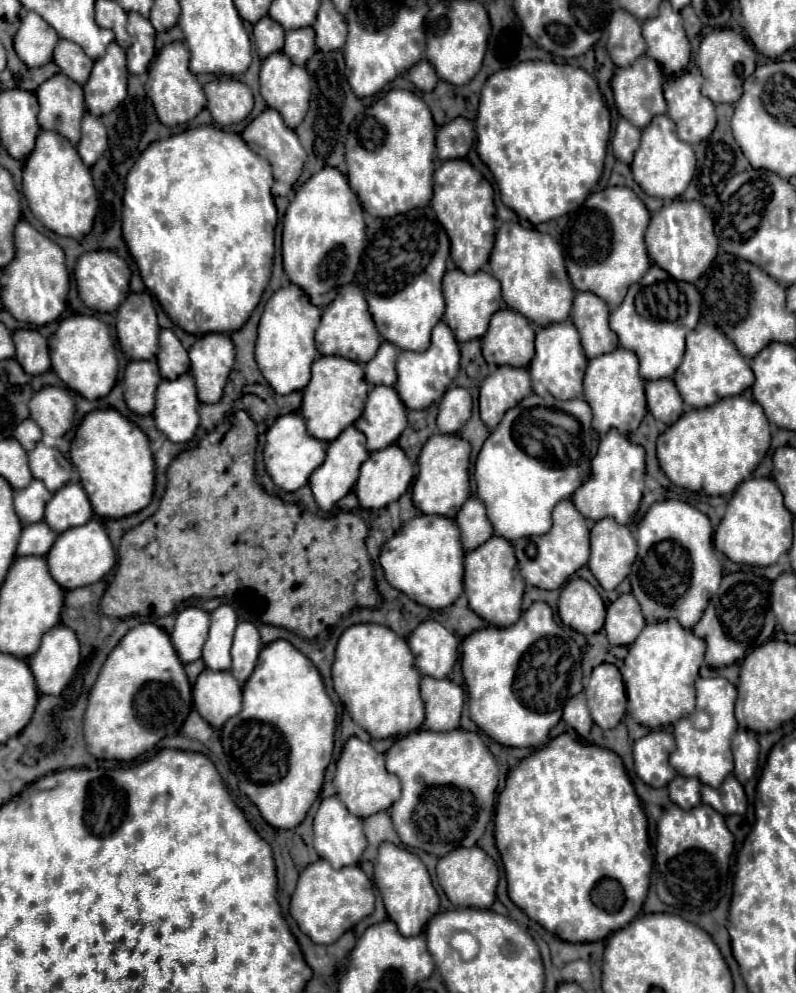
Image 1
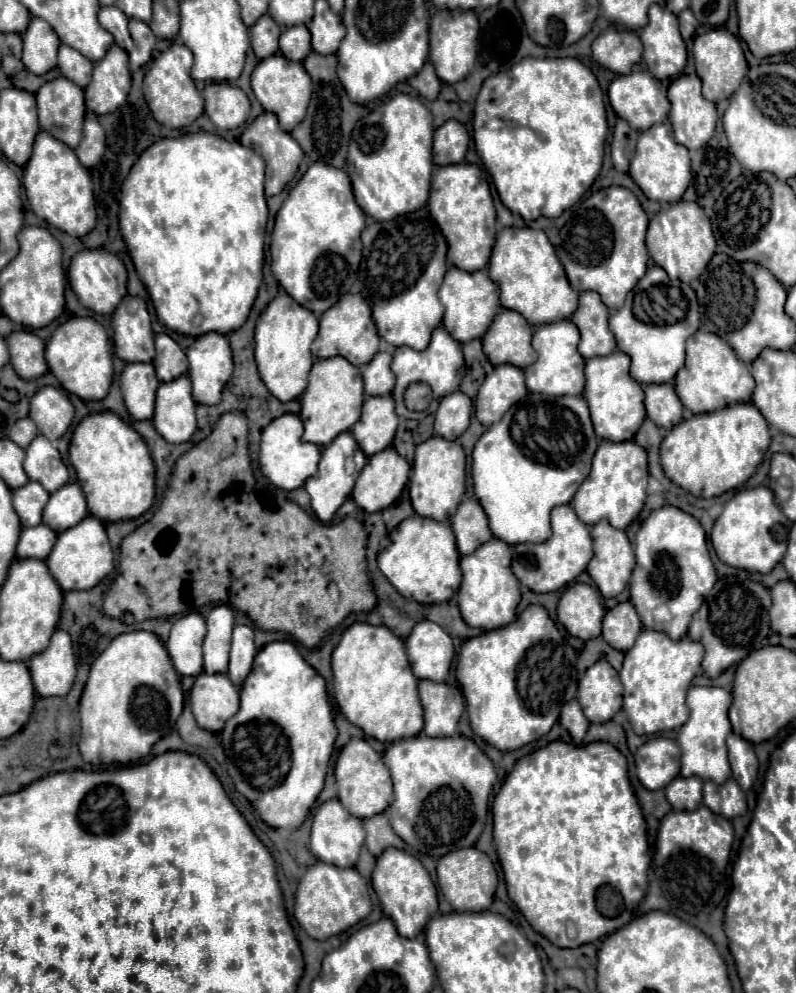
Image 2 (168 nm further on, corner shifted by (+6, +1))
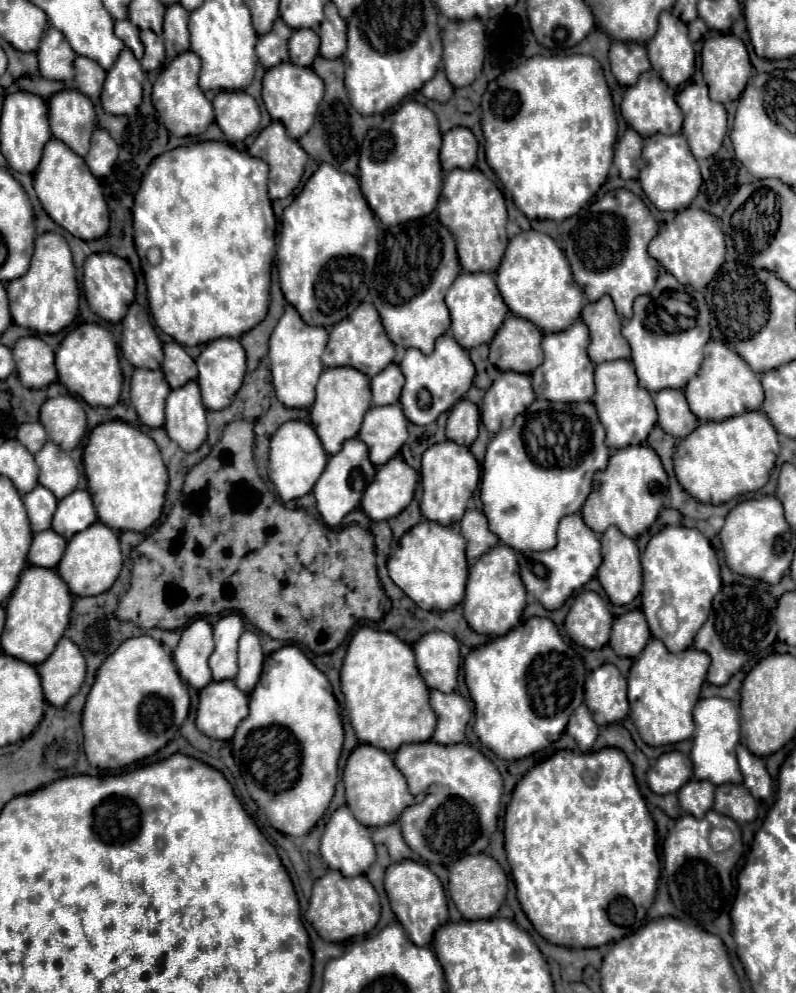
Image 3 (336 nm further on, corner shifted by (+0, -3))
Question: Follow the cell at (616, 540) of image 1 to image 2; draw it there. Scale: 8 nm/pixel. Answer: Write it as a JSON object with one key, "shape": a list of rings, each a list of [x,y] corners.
{"shape":[[[601,520],[591,526],[593,558],[587,564],[587,572],[597,584],[603,598],[617,596],[631,578],[635,566],[635,554],[627,534]]]}

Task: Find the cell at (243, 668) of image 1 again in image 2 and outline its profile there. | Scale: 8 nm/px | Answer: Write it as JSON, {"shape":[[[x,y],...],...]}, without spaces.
{"shape":[[[235,626],[233,640],[231,640],[231,654],[229,654],[229,670],[227,676],[239,688],[247,678],[257,648],[253,644],[253,630],[249,626]]]}

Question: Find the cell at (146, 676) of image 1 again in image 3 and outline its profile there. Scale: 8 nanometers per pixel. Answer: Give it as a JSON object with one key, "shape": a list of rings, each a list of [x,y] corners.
{"shape":[[[141,634],[125,640],[97,670],[95,684],[83,708],[83,750],[87,760],[97,768],[123,768],[143,760],[173,740],[187,718],[189,694],[181,682],[171,654],[155,638]]]}

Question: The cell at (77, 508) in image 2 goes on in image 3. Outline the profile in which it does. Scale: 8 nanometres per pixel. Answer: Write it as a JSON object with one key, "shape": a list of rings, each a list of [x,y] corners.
{"shape":[[[75,490],[57,504],[57,512],[53,514],[53,530],[67,540],[71,540],[77,532],[89,528],[97,522],[97,514],[91,502],[89,492]]]}

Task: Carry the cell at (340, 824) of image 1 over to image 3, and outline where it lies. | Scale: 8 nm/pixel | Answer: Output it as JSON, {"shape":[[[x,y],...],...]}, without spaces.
{"shape":[[[347,806],[337,808],[323,832],[321,838],[321,856],[325,864],[333,870],[339,870],[343,876],[361,876],[375,862],[375,844],[371,840],[371,830],[359,824]]]}

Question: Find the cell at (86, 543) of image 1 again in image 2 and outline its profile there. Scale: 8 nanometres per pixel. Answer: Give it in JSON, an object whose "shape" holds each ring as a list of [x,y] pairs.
{"shape":[[[95,516],[83,518],[75,528],[59,532],[55,548],[47,556],[47,568],[55,576],[57,584],[67,590],[89,590],[99,584],[113,570],[113,552],[105,534],[105,524],[95,520]]]}

